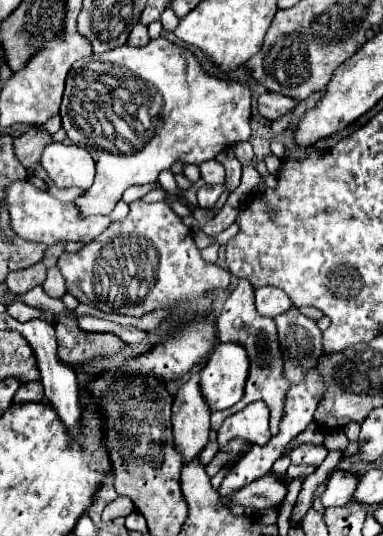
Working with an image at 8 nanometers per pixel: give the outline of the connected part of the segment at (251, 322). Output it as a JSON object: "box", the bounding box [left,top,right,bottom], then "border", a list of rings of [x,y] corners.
{"box":[212,279,288,435],"border":[[[240,279],[240,283],[236,285],[236,289],[230,293],[228,301],[224,303],[222,315],[218,317],[218,333],[220,333],[220,341],[232,341],[232,343],[242,343],[248,351],[250,357],[250,375],[246,381],[246,389],[244,389],[244,397],[240,399],[240,403],[224,409],[224,411],[212,411],[212,429],[218,431],[222,421],[236,413],[242,411],[244,405],[252,403],[252,401],[264,401],[270,409],[270,431],[272,435],[278,433],[282,415],[284,415],[284,401],[286,401],[286,393],[288,393],[288,379],[282,373],[282,357],[280,357],[280,347],[278,347],[278,335],[276,335],[276,325],[274,319],[270,317],[262,317],[256,311],[254,305],[254,287],[250,281]]]}

